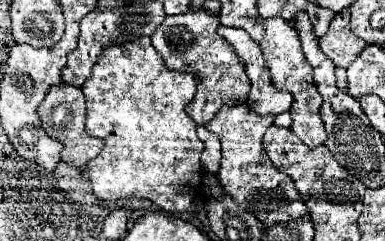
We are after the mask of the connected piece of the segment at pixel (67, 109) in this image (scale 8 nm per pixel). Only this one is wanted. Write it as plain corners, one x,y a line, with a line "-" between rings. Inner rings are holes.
68,84
52,86
50,92
46,94
42,106
38,108
38,114
40,114
42,128
52,138
58,138
64,144
60,156
62,156
62,160
66,164
70,164
70,166
86,166
102,150
102,138
94,138
94,136
86,134
86,128
84,128
84,120
86,120
86,98
84,98
84,94
82,94
80,88
68,86

